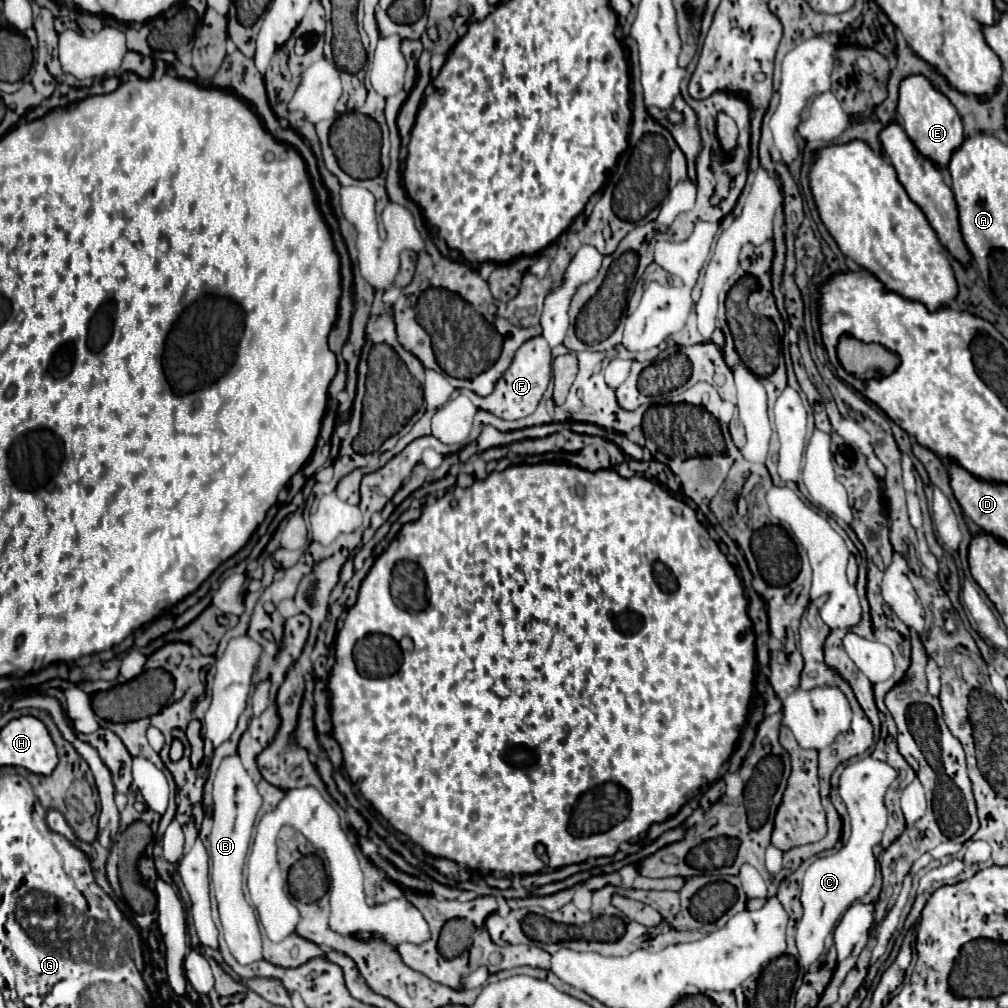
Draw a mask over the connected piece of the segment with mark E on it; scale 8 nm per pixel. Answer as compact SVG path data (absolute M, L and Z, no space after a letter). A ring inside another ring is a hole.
M908 76L900 84L898 116L904 132L914 142L916 150L940 170L948 168L948 156L952 156L952 152L956 152L956 148L960 148L960 144L964 142L962 120L950 100L936 92L924 76Z

